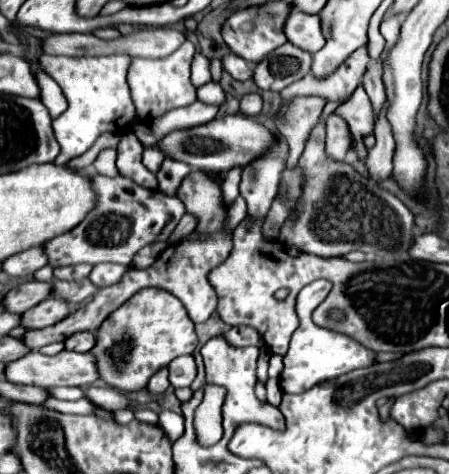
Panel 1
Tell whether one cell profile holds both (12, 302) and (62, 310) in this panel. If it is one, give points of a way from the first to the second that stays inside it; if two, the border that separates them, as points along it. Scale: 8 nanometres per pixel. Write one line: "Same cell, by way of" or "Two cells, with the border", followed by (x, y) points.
Two cells, with the border (20, 315), (22, 315), (24, 312), (27, 312), (30, 308), (36, 307), (40, 302), (42, 302), (42, 300), (48, 299), (51, 296)

